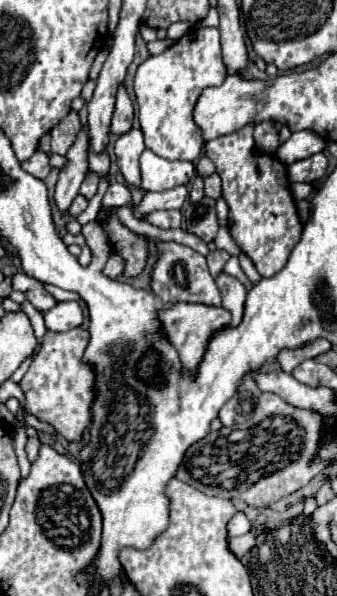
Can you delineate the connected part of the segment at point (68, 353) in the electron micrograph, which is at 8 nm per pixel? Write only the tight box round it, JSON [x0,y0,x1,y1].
[21,328,93,440]

